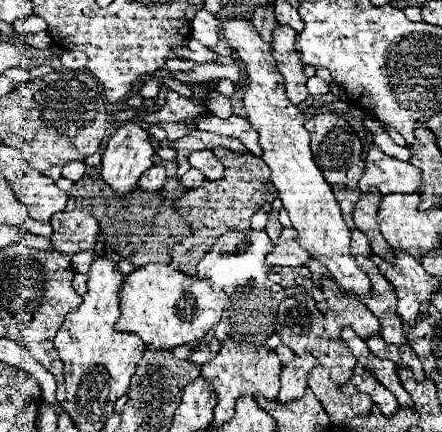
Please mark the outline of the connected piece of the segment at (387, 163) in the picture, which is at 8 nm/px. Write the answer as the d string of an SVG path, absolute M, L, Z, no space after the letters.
M372 143L358 187L362 193L368 187L378 187L382 195L416 193L420 189L420 171L406 161L388 157Z

